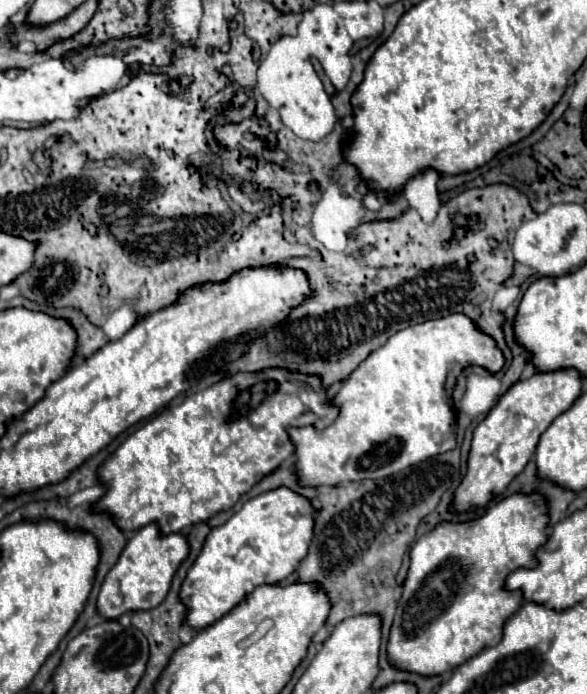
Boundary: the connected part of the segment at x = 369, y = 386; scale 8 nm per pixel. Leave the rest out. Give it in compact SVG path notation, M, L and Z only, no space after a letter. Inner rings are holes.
M461 313L425 321L413 327L399 331L385 345L373 351L343 383L339 393L331 399L335 407L339 407L337 419L321 429L313 425L293 429L291 443L295 447L295 465L293 471L301 487L321 487L321 485L341 485L345 481L363 481L363 479L381 479L391 473L397 473L409 465L425 461L427 457L435 457L445 453L457 445L455 439L455 409L451 405L451 395L445 391L447 373L453 371L455 377L467 365L481 365L491 373L503 367L503 353L497 349L495 341L485 333L479 333L467 317Z

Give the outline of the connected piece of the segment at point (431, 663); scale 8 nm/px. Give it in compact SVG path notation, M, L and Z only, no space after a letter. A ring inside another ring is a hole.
M511 495L485 509L485 515L469 523L439 523L409 551L411 563L403 583L395 619L387 639L387 659L395 669L437 677L463 665L479 651L501 641L503 623L523 603L521 593L505 591L505 577L517 567L535 567L535 551L547 539L547 507L541 495Z

